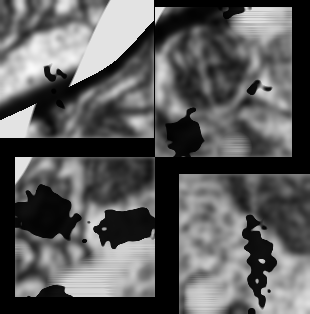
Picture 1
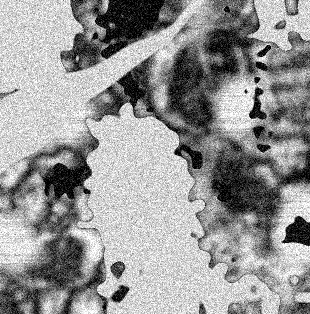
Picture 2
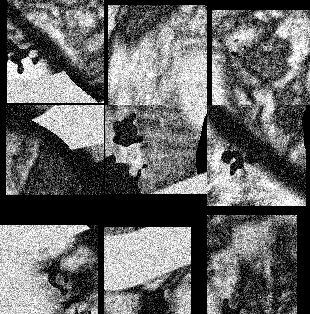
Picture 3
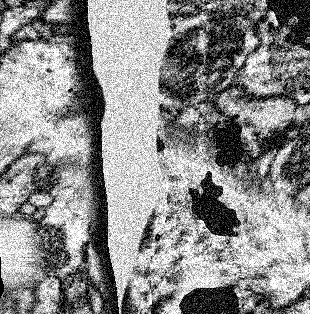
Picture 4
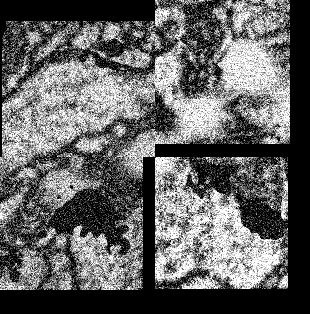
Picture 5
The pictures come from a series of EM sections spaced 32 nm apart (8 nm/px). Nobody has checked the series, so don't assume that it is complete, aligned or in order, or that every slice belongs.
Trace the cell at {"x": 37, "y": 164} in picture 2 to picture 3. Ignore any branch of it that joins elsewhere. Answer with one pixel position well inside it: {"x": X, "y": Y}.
{"x": 82, "y": 261}

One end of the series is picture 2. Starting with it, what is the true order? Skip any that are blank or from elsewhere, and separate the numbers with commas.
2, 4, 3, 5, 1

